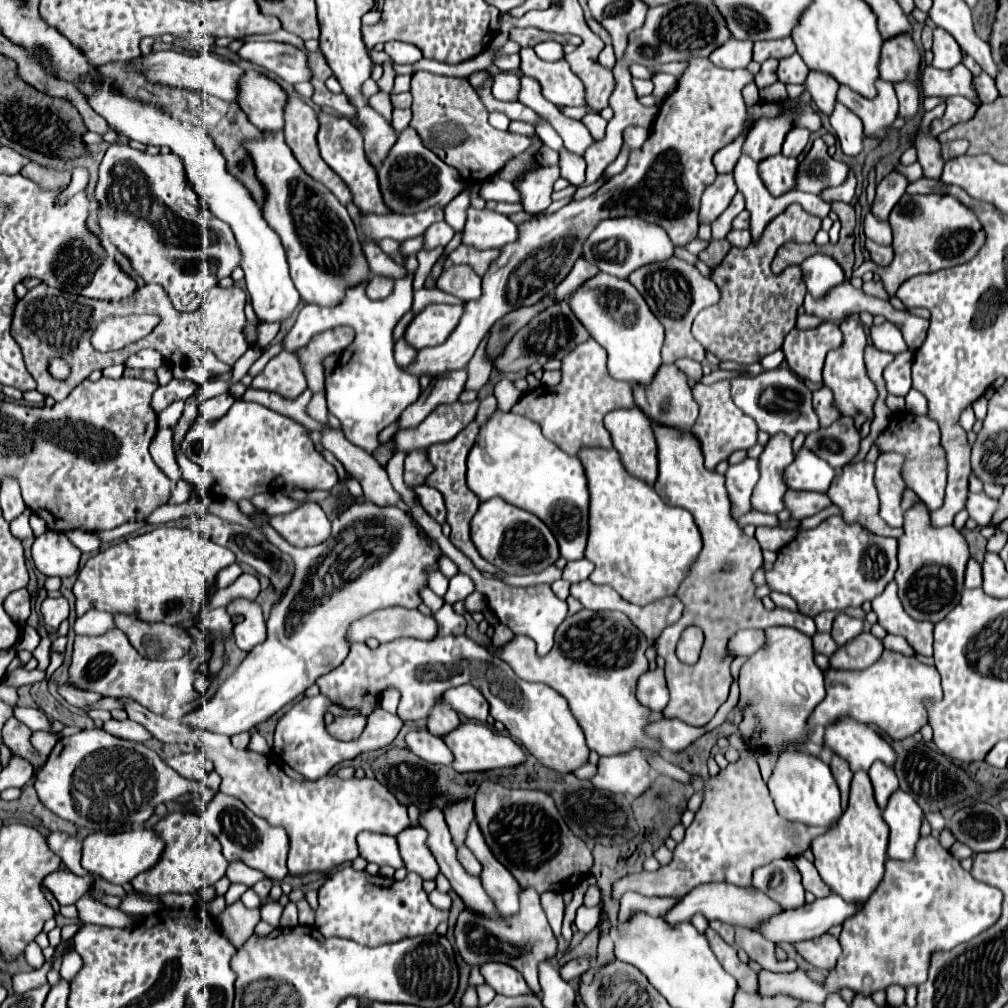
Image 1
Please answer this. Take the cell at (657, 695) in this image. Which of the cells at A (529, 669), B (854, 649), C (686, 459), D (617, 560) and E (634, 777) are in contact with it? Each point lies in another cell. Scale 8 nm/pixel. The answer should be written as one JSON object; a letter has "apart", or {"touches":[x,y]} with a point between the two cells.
{"A":{"touches":[636,696]},"B":"apart","C":{"touches":[667,689]},"D":"apart","E":"apart"}

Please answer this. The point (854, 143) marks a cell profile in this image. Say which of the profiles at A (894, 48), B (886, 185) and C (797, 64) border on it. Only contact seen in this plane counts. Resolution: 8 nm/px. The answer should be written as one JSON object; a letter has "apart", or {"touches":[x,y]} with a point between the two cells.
{"A":"apart","B":"apart","C":"apart"}

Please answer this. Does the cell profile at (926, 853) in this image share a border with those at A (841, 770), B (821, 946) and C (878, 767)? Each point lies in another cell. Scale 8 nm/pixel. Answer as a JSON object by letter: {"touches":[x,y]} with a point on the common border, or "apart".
{"A":"apart","B":{"touches":[839,956]},"C":"apart"}

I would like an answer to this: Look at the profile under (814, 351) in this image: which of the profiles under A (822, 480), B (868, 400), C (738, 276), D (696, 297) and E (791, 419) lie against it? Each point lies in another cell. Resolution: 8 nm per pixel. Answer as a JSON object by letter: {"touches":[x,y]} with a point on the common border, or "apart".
{"A":"apart","B":{"touches":[832,350]},"C":{"touches":[786,336]},"D":"apart","E":{"touches":[794,373]}}

